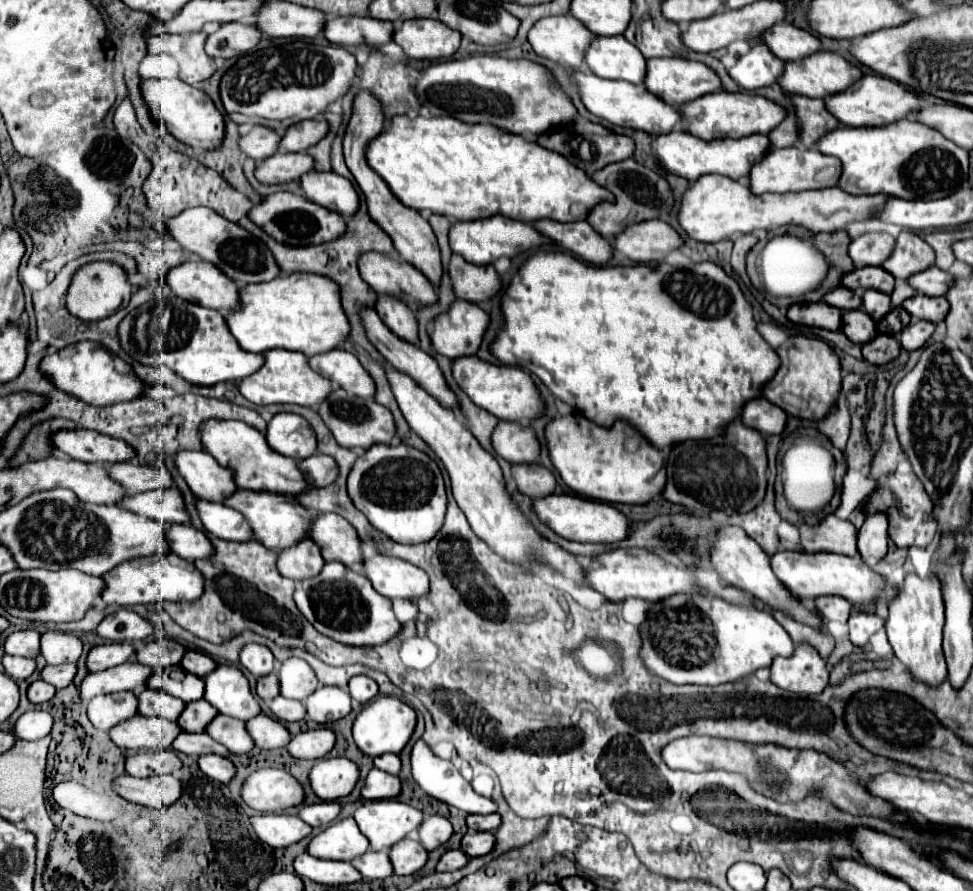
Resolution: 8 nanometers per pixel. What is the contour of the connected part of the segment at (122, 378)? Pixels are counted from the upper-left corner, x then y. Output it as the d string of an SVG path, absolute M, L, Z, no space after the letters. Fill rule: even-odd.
M80 341L58 353L46 355L40 363L40 371L62 391L90 403L90 405L114 405L130 399L138 399L144 395L146 383L134 373L134 369L120 359L118 355L110 353L102 343L96 341Z

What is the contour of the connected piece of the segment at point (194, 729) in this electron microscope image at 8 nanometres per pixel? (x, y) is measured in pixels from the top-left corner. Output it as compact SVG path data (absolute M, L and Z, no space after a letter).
M200 699L186 705L186 711L178 717L178 723L188 733L204 733L206 727L212 723L214 715L218 715L218 709L212 707L208 701Z

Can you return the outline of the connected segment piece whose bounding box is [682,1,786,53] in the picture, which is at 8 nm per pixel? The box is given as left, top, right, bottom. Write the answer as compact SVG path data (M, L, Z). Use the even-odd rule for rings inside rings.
M756 1L752 5L746 5L742 9L724 9L722 13L716 13L708 19L700 19L700 21L692 21L684 33L682 33L682 41L700 53L710 53L722 47L728 47L732 41L736 39L758 39L766 29L770 29L772 25L784 21L786 17L786 5L782 1Z

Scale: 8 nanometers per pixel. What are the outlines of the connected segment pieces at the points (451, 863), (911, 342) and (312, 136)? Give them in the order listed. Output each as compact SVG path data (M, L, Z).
M452 849L452 851L448 851L448 853L440 859L436 871L456 871L456 869L462 869L462 867L468 863L468 859L470 859L470 857L466 857L462 849Z
M916 321L916 323L910 323L910 327L902 329L900 333L900 343L906 351L916 351L920 347L926 345L926 341L932 337L936 325L930 323L930 321Z
M324 117L296 123L286 129L280 151L306 151L308 147L322 141L330 131L330 123Z

